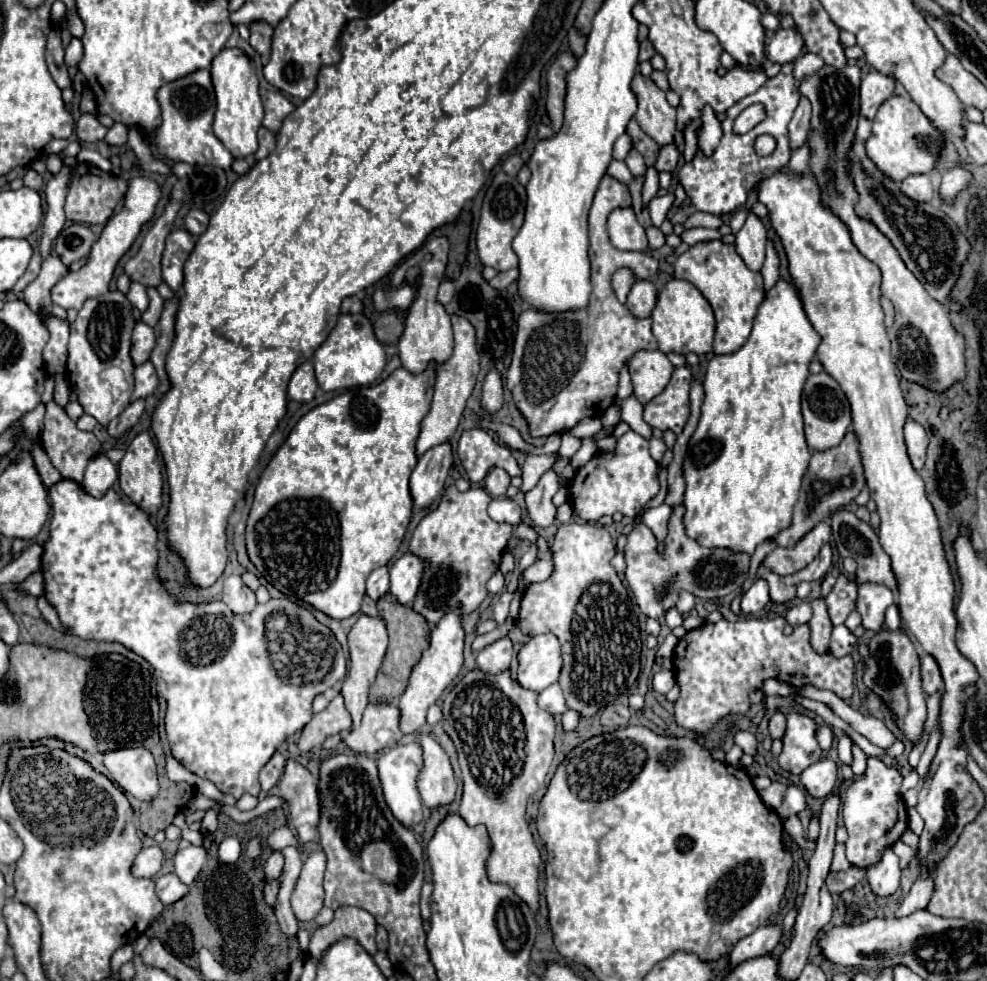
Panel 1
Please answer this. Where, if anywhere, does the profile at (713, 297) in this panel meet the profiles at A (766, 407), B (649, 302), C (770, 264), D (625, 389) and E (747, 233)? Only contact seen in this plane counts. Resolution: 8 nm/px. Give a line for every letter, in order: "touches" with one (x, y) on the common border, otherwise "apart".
A: touches (749, 333)
B: apart
C: touches (762, 281)
D: apart
E: touches (743, 260)

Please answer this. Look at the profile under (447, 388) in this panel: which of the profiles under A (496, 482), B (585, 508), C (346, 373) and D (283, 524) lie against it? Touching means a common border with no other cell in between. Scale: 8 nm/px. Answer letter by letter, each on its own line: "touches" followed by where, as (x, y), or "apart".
A: apart
B: apart
C: apart
D: touches (426, 414)

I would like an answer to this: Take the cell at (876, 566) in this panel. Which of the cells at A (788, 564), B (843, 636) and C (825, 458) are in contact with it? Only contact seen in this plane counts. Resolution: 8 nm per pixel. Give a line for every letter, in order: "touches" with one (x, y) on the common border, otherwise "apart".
A: touches (831, 529)
B: apart
C: touches (836, 510)

